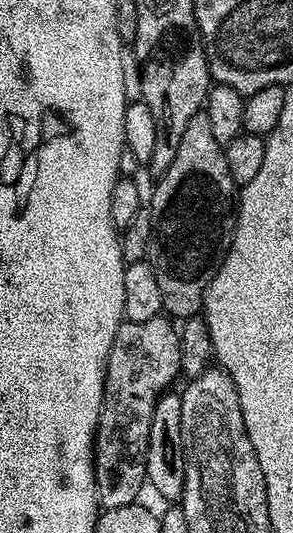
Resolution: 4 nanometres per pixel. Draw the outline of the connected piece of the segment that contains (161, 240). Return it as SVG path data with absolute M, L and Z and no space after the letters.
M205 109L188 121L172 165L156 182L154 196L148 199L152 217L148 261L160 285L163 312L185 321L201 312L202 298L234 240L236 222L236 185L228 173L225 146L216 141Z

